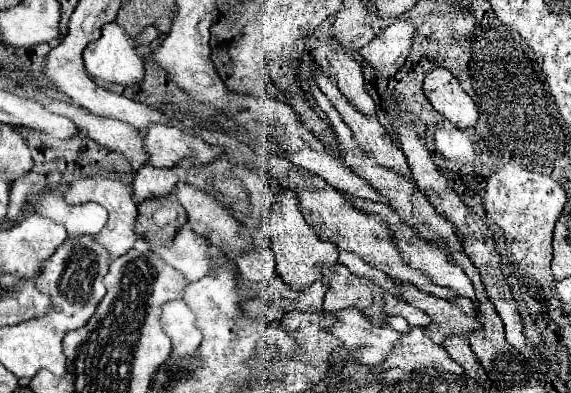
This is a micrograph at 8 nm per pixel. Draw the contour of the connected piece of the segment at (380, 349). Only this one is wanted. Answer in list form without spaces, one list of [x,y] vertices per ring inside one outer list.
[[[359,308],[339,310],[333,312],[337,322],[329,328],[329,332],[343,342],[343,346],[349,352],[355,352],[355,360],[367,366],[381,364],[389,350],[393,350],[393,344],[401,336],[399,332],[391,328],[377,328],[371,326],[369,320],[361,316]]]

